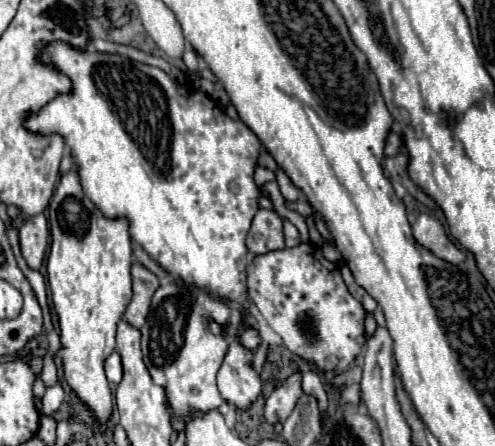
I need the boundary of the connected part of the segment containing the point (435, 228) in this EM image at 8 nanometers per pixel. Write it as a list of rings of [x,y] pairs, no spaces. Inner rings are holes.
[[[420,214],[416,218],[416,222],[412,224],[412,234],[416,238],[416,242],[424,248],[428,248],[430,252],[434,252],[436,256],[440,256],[442,260],[450,262],[450,264],[460,264],[466,260],[464,252],[460,252],[446,236],[442,224],[434,218],[430,218],[428,214]]]

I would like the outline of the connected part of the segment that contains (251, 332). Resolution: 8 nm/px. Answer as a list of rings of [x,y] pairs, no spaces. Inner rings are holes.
[[[254,328],[244,330],[242,336],[240,336],[240,340],[242,340],[242,344],[244,344],[246,348],[250,348],[250,350],[256,350],[256,348],[262,344],[262,338],[258,336],[258,332],[256,332]]]

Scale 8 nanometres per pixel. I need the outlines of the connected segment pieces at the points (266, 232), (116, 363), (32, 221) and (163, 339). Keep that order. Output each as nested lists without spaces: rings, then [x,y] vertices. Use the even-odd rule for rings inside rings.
[[[258,210],[252,228],[248,232],[246,246],[252,254],[260,256],[264,252],[272,252],[276,248],[284,248],[284,240],[280,240],[280,218],[272,210]]]
[[[116,350],[106,358],[104,368],[106,368],[106,376],[110,382],[118,384],[122,380],[122,364],[120,364],[120,354]]]
[[[44,214],[28,218],[20,228],[20,248],[22,256],[32,270],[40,270],[44,254],[48,248],[48,222]]]
[[[194,288],[194,290],[184,290],[184,296],[178,298],[182,308],[176,310],[176,318],[170,320],[168,312],[154,312],[150,308],[148,314],[148,324],[144,324],[144,328],[140,328],[142,332],[142,352],[144,352],[144,364],[150,370],[150,376],[156,384],[166,388],[166,396],[168,396],[168,408],[174,416],[186,420],[188,414],[192,410],[212,410],[218,408],[224,398],[220,396],[218,388],[216,388],[216,372],[220,370],[220,364],[228,352],[228,342],[226,336],[228,332],[222,332],[220,336],[208,332],[208,320],[216,320],[218,324],[232,324],[232,304],[224,304],[224,300],[216,300],[212,296],[208,296],[208,292],[204,292],[202,288]],[[192,388],[198,390],[198,396],[192,396]]]

